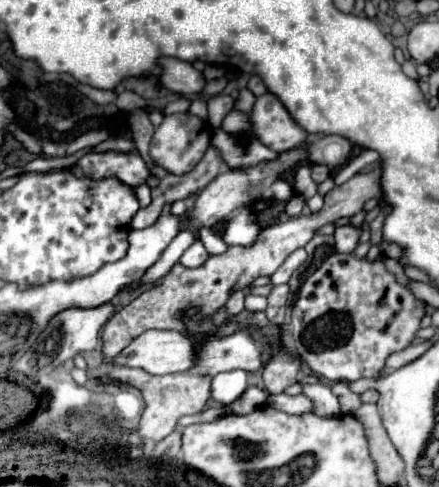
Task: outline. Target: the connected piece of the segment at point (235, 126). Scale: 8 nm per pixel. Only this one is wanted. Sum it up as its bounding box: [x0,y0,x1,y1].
[222,111,250,135]

